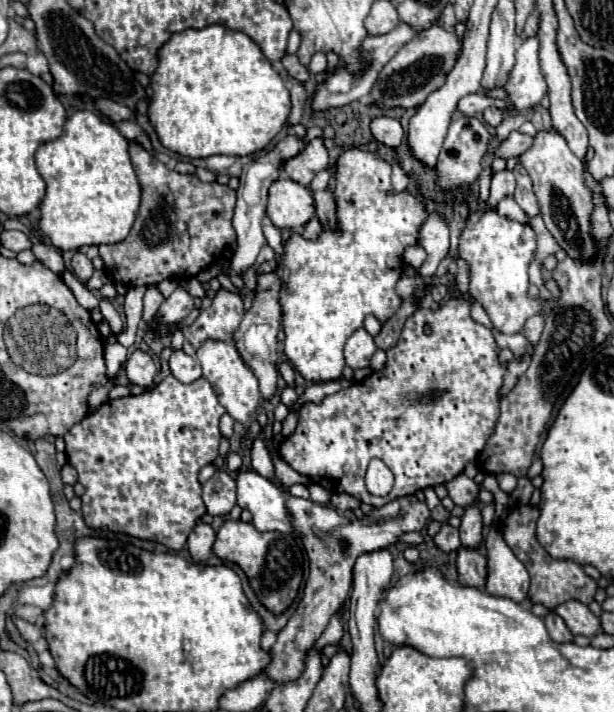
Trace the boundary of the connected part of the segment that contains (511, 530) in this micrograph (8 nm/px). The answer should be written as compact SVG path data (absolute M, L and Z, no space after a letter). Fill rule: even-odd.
M517 504L511 508L509 516L503 520L503 540L511 548L511 552L523 562L531 576L531 588L529 588L529 602L543 604L545 608L557 608L559 604L567 600L581 600L583 604L589 604L595 598L597 582L587 576L579 564L571 560L555 560L547 554L547 550L537 542L535 538L535 524L539 518L539 506L531 504Z

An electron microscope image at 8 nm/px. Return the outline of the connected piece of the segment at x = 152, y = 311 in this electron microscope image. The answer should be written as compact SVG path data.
M149 286L147 288L147 292L145 292L145 298L143 298L143 320L145 322L149 322L155 314L157 314L157 310L159 310L159 306L163 304L163 294L157 290L157 286Z

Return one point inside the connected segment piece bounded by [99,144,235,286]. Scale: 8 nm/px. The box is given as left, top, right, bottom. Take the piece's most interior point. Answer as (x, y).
(184, 224)

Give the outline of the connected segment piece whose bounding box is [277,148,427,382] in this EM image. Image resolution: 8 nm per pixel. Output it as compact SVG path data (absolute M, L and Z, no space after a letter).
M351 148L347 152L343 152L337 160L337 186L335 186L335 202L337 202L337 230L325 230L319 240L311 242L311 240L305 240L301 234L293 234L291 240L285 244L285 256L283 256L283 262L277 266L277 274L279 278L283 280L281 284L281 310L283 310L283 330L285 330L285 342L283 342L283 348L285 348L285 354L289 358L289 362L301 372L301 376L305 380L311 380L311 382L327 382L327 380L339 380L343 378L343 368L345 368L345 356L343 356L343 348L345 348L345 342L347 338L363 326L363 318L367 314L373 314L377 316L381 322L385 322L387 318L391 318L391 314L399 308L401 304L401 298L395 294L395 282L401 278L401 272L403 272L403 262L401 262L401 256L403 256L403 250L411 244L417 244L417 234L419 234L419 226L425 222L425 210L423 210L423 204L413 196L409 194L407 190L403 190L401 194L393 194L393 188L391 188L391 164L385 162L385 160L379 160L375 158L371 152L367 150L361 150L361 148Z

